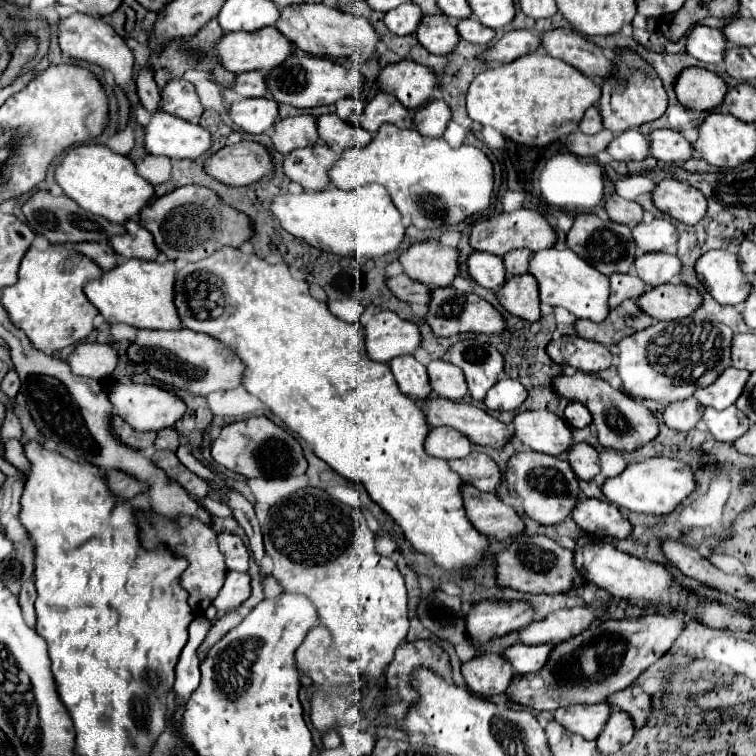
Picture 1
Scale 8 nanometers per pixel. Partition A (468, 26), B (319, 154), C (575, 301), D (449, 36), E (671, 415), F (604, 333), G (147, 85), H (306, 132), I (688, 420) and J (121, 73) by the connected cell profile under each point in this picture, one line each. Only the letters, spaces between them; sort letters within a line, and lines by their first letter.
A
B
C
D
E I
F
G
H
J

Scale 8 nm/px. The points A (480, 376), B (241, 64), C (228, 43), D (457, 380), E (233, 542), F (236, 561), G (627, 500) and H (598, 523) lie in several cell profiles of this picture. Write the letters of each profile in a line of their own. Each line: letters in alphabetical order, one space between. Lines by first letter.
A
B C
D
E F
G
H

